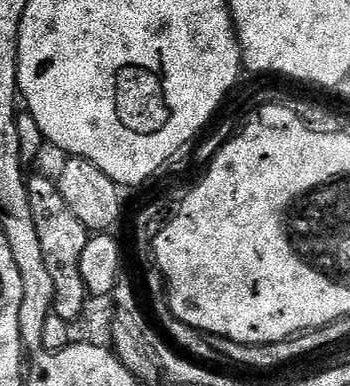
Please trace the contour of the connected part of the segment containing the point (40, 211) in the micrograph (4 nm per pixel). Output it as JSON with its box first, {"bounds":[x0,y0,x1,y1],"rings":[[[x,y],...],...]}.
{"bounds":[27,175,89,322],"rings":[[[28,175],[27,189],[29,206],[33,209],[33,222],[41,242],[41,255],[45,257],[45,266],[53,281],[54,315],[75,322],[89,297],[84,279],[81,278],[81,254],[89,239],[87,227],[74,216],[73,210],[61,195],[58,183],[52,177],[50,180],[47,176]]]}

